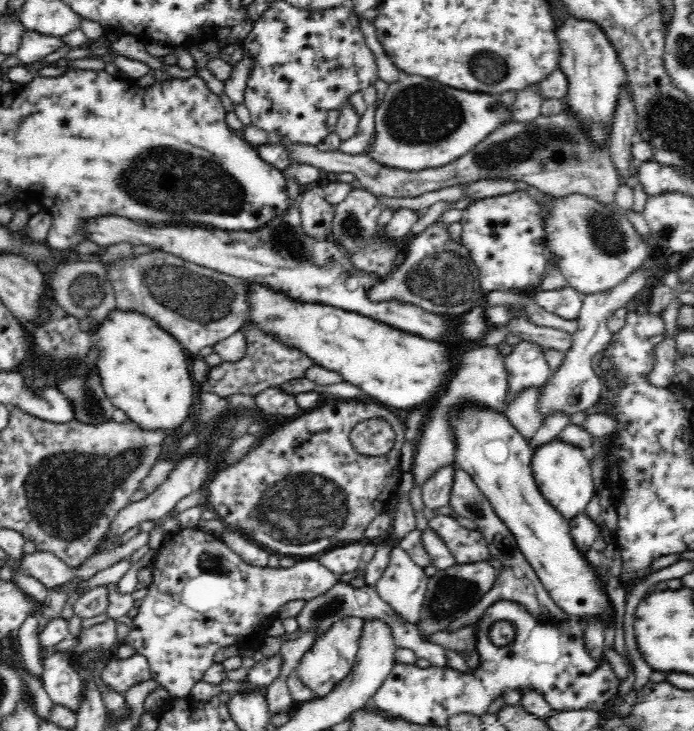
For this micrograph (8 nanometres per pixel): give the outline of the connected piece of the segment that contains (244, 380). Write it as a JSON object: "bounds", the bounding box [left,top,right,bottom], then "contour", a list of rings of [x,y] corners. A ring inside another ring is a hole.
{"bounds":[201,323,315,398],"contour":[[[256,323],[246,324],[242,331],[246,339],[246,354],[236,362],[222,361],[211,367],[208,378],[201,383],[202,392],[211,392],[222,398],[232,394],[254,397],[268,388],[279,388],[285,382],[305,378],[306,370],[315,365],[302,351],[282,343],[272,335],[266,335]]]}

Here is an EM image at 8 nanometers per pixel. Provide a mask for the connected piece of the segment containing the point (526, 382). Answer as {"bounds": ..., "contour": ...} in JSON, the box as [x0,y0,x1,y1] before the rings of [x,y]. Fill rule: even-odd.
{"bounds":[504,341,552,403],"contour":[[[520,341],[515,345],[513,351],[504,358],[504,369],[509,381],[510,403],[519,392],[525,391],[525,388],[542,388],[552,376],[544,349],[530,341]]]}

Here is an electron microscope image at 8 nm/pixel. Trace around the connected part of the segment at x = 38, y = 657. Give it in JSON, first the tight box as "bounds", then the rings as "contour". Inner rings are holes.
{"bounds":[15,611,43,680],"contour":[[[36,611],[20,626],[15,633],[15,639],[18,641],[21,656],[25,662],[26,669],[41,680],[43,671],[42,651],[39,644],[37,629],[39,628],[39,618]]]}

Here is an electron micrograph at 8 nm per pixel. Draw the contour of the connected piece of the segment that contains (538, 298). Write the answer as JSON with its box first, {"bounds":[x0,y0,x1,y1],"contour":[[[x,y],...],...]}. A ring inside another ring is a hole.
{"bounds":[531,286,585,320],"contour":[[[571,286],[555,291],[541,291],[537,288],[531,293],[535,301],[548,312],[572,320],[578,318],[585,297],[585,294]]]}

